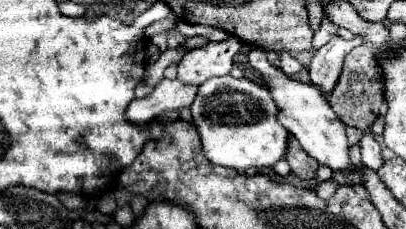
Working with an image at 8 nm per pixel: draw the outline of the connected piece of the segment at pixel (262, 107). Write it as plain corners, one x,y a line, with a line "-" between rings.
220,76
210,78
198,88
198,96
192,102
192,122
200,134
204,156
218,166
234,168
238,172
244,172
248,168
272,168
284,154
286,154
286,128
282,128
276,122
276,104
270,98
270,92
248,78
232,78
232,76

